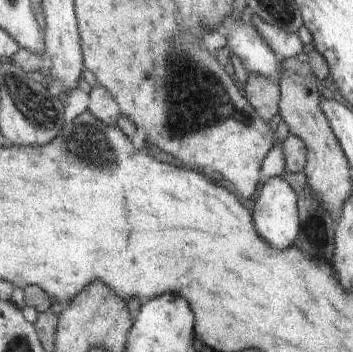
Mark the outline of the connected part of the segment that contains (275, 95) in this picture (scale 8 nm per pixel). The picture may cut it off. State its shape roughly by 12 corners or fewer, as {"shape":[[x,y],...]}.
{"shape":[[249,75],[241,87],[265,121],[279,114],[280,85]]}

